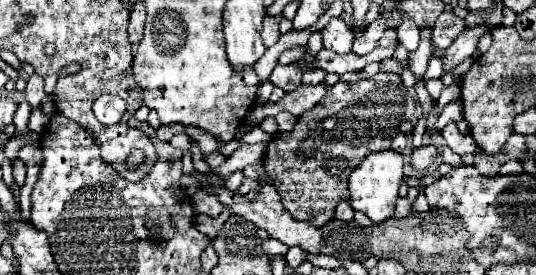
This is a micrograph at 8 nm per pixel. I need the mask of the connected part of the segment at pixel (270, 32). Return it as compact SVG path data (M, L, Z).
M266 16L264 18L264 28L262 28L262 42L266 48L274 46L280 38L280 30L278 30L278 22L282 16Z

